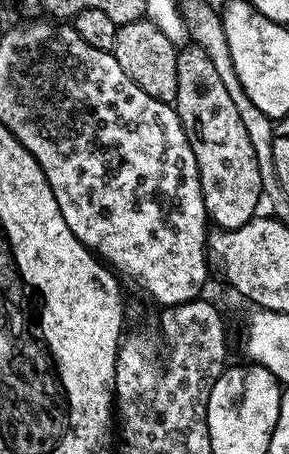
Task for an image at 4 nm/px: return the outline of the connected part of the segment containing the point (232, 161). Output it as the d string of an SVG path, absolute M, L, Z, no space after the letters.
M190 46L176 54L177 97L173 106L188 136L200 139L200 143L192 142L191 148L199 170L203 204L210 218L214 222L216 219L219 222L216 224L223 229L240 227L256 218L255 206L264 198L253 141L249 141L249 133L241 125L241 113L237 113L237 105L233 105L233 97L229 97L229 89L225 89L207 49Z

